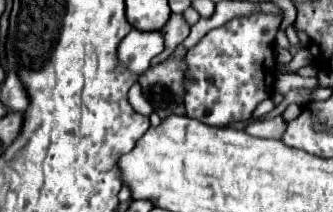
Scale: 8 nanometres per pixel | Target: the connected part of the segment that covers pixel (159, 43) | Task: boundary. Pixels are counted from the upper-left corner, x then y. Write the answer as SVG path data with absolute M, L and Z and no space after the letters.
M132 30L118 46L118 60L120 64L132 72L142 74L150 68L150 60L164 50L164 38L160 32L146 34Z

